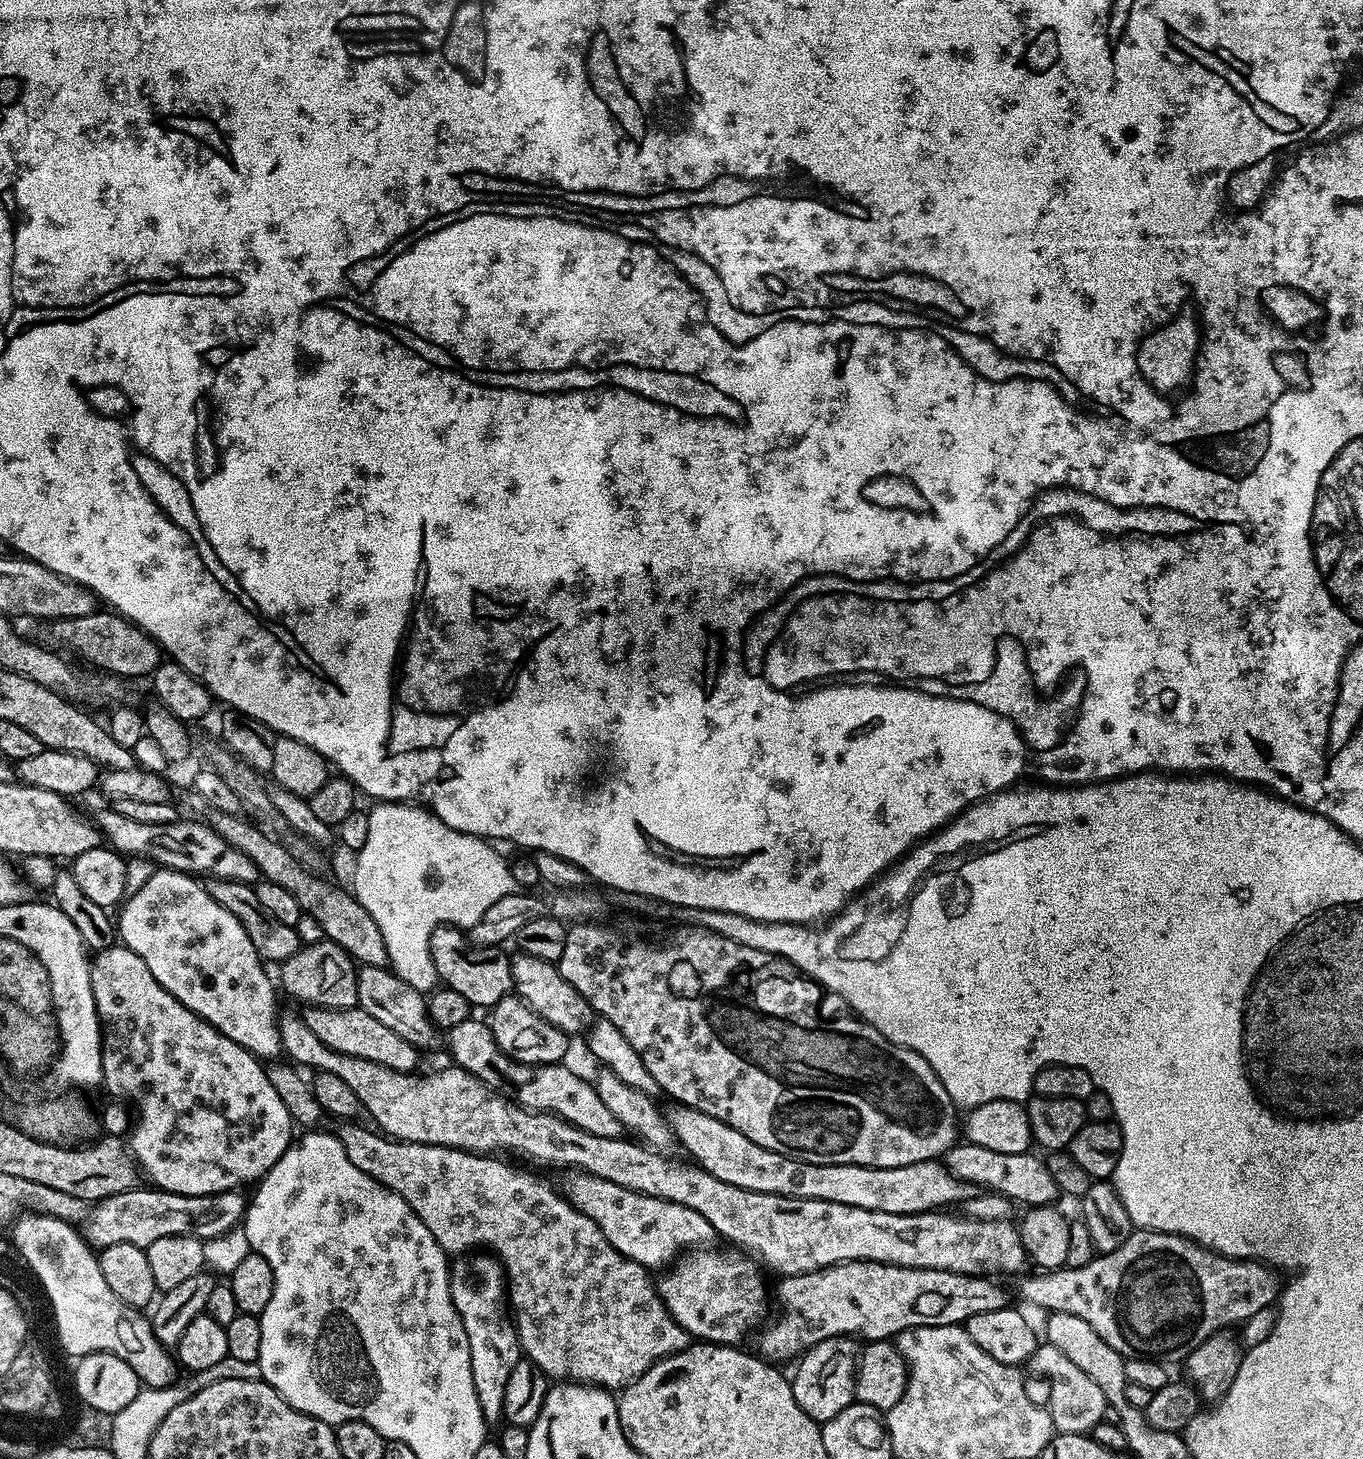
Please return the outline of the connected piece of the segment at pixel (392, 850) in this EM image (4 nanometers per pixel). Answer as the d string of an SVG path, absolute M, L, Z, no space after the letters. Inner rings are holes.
M376 802L371 806L373 808L368 808L366 812L369 822L369 832L366 834L365 845L355 853L356 869L352 872L352 885L350 885L350 888L356 899L368 911L371 918L374 918L378 930L381 931L382 938L385 939L386 954L388 955L388 964L390 965L391 971L399 976L404 983L414 986L414 990L428 994L438 984L438 977L434 970L434 962L428 957L428 943L430 942L430 934L432 931L441 926L455 926L461 930L472 928L474 922L478 922L478 918L482 918L482 914L486 914L486 910L490 910L490 906L494 906L494 902L498 902L498 898L506 898L511 892L517 891L517 886L512 877L509 861L507 859L504 861L492 849L495 847L487 839L454 830L450 826L443 824L437 816L433 816L429 809L423 806L417 806L412 802Z

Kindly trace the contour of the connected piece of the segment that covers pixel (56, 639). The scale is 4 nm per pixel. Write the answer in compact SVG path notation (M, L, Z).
M98 610L94 614L82 618L53 620L47 625L47 628L48 640L53 644L49 645L53 649L63 650L65 653L73 652L78 659L85 660L88 663L85 665L91 666L104 674L111 674L121 678L129 678L128 676L144 676L144 678L148 678L151 677L152 671L162 663L160 645L151 636L147 636L142 629L137 628L135 624L111 610Z

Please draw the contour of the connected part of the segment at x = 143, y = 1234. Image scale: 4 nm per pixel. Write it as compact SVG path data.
M137 1186L93 1203L88 1219L82 1225L82 1235L96 1250L118 1242L130 1242L147 1250L151 1244L158 1242L158 1238L167 1236L196 1236L205 1242L226 1234L243 1221L246 1196L242 1193L233 1190L215 1192L212 1196L183 1196L155 1186Z

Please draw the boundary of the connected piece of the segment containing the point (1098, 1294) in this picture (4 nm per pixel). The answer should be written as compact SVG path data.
M1151 1230L1133 1231L1132 1235L1126 1238L1126 1242L1122 1242L1122 1246L1118 1246L1118 1250L1097 1255L1088 1263L1065 1266L1059 1270L1048 1270L1043 1274L1036 1275L1040 1276L1025 1275L1023 1277L1025 1280L1020 1284L1020 1296L1026 1303L1033 1304L1036 1308L1048 1308L1049 1313L1074 1314L1078 1318L1082 1318L1082 1322L1090 1322L1090 1327L1098 1334L1098 1338L1102 1338L1102 1342L1106 1342L1106 1346L1114 1346L1114 1350L1118 1350L1120 1356L1131 1358L1133 1361L1167 1362L1166 1360L1176 1360L1176 1362L1182 1362L1214 1333L1231 1329L1233 1327L1231 1324L1243 1325L1245 1320L1249 1320L1258 1311L1271 1307L1279 1299L1282 1291L1282 1280L1279 1280L1277 1276L1279 1273L1261 1261L1233 1260L1230 1256L1221 1256L1220 1253L1212 1251L1211 1248L1202 1247L1201 1244L1189 1240L1186 1236L1176 1236L1173 1232L1154 1232Z

